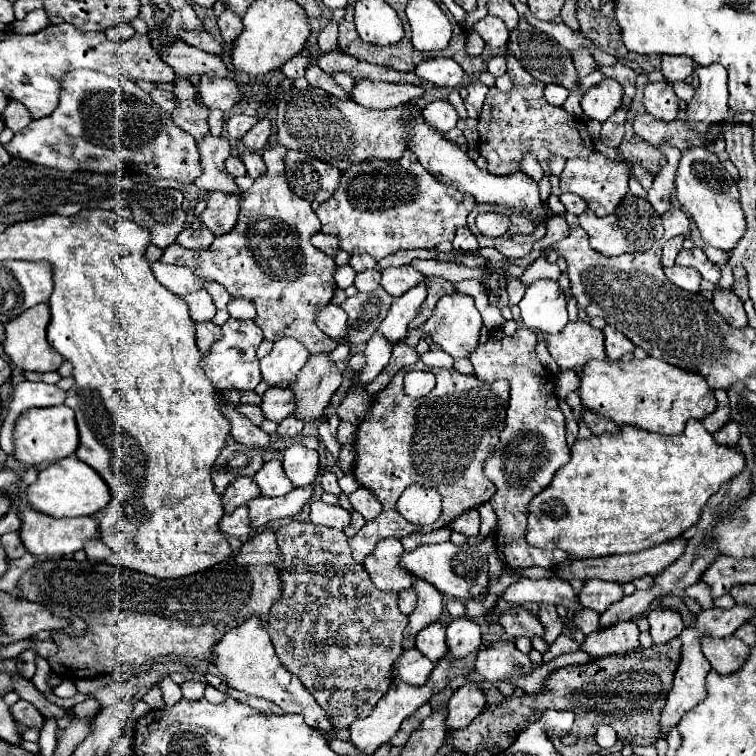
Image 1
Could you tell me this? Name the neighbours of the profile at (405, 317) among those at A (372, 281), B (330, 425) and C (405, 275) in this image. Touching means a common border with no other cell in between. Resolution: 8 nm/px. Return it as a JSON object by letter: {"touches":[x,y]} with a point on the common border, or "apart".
{"A":"apart","B":"apart","C":{"touches":[409,289]}}

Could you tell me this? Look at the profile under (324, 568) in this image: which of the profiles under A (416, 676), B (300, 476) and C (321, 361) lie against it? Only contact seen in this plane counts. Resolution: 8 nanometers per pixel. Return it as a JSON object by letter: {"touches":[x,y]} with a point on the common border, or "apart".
{"A":{"touches":[395,662]},"B":"apart","C":"apart"}

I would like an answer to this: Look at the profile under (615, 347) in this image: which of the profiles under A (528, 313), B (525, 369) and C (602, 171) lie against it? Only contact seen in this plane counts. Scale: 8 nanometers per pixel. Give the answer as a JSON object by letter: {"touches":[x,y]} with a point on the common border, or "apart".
{"A":"apart","B":"apart","C":"apart"}

